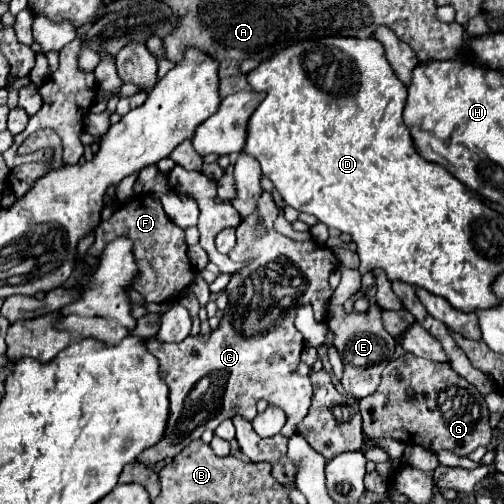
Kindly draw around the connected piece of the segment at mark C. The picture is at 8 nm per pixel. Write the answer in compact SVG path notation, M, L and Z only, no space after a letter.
M268 192L258 202L258 216L268 226L264 238L254 238L252 226L256 224L256 216L244 218L236 228L238 244L228 256L234 262L246 262L246 266L234 272L226 286L228 306L224 308L220 326L208 336L190 334L180 344L166 344L156 336L144 340L146 350L160 362L160 378L168 384L170 414L164 440L144 450L136 458L138 462L152 466L176 456L176 452L200 438L204 430L216 430L236 408L246 420L252 420L256 416L256 402L262 398L270 406L284 410L286 424L282 436L286 438L296 432L296 424L310 408L312 384L308 378L294 374L304 348L304 338L296 330L294 318L298 308L310 304L314 318L324 320L326 302L332 296L328 276L338 268L338 260L330 248L322 248L312 240L294 242L274 232L272 224L278 210Z

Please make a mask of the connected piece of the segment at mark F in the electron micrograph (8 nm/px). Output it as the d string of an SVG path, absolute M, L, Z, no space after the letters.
M134 196L120 210L112 214L110 220L102 222L96 230L96 240L88 248L90 256L100 256L108 242L116 240L116 236L128 236L134 242L134 260L138 266L138 274L132 282L134 290L138 290L146 302L166 302L178 298L178 294L192 280L192 264L186 254L184 232L178 232L178 226L170 222L160 202L148 196Z

